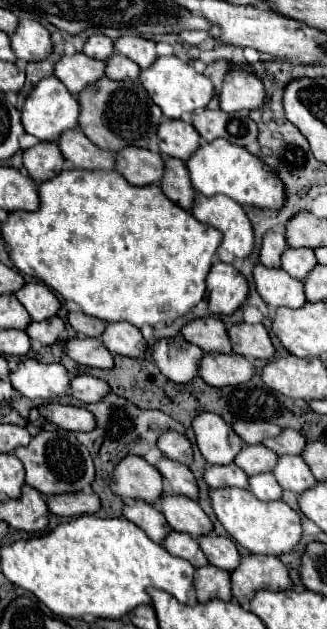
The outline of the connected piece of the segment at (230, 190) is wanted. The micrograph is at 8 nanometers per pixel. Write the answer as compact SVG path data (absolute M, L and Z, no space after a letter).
M217 139L201 145L187 161L185 161L191 177L191 185L201 195L217 195L223 193L237 201L239 205L253 205L261 209L279 209L285 201L285 187L275 177L275 173L265 167L255 155L251 155L245 147L237 147L225 139Z

